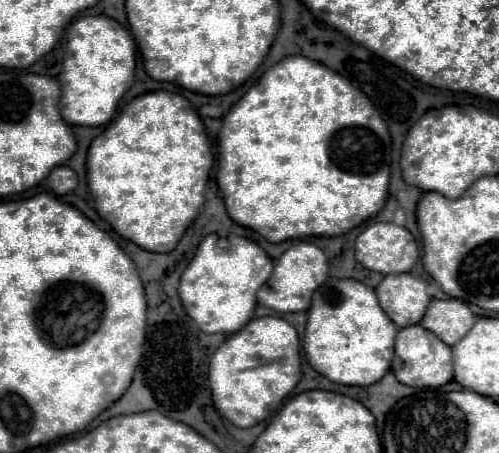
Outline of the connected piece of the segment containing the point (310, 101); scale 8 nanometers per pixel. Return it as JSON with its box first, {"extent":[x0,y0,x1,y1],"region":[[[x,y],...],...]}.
{"extent":[217,55,391,243],"region":[[[289,55],[275,63],[271,69],[263,73],[257,85],[253,85],[233,107],[231,111],[223,117],[223,127],[219,131],[219,165],[217,165],[217,185],[219,191],[223,193],[225,207],[229,217],[243,225],[253,229],[255,233],[263,235],[269,243],[281,243],[287,239],[299,239],[299,237],[335,237],[343,235],[367,219],[375,217],[387,199],[387,187],[389,187],[389,163],[391,163],[391,147],[387,145],[391,141],[387,125],[383,125],[383,119],[379,113],[375,113],[375,107],[371,105],[369,97],[351,85],[347,77],[331,71],[329,67],[307,59],[303,55]]]}

